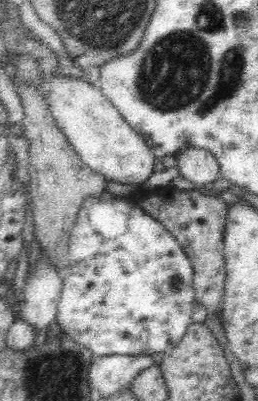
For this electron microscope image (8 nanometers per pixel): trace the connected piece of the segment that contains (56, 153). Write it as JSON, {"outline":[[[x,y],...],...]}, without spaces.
{"outline":[[[16,82],[18,93],[24,105],[25,118],[21,126],[23,135],[30,142],[30,158],[28,170],[30,173],[29,191],[32,195],[31,211],[34,217],[34,234],[40,253],[50,260],[56,271],[67,267],[68,243],[72,227],[75,225],[82,205],[86,199],[101,199],[106,189],[107,181],[104,175],[89,169],[80,157],[73,151],[70,142],[58,128],[44,96],[30,82]]]}

